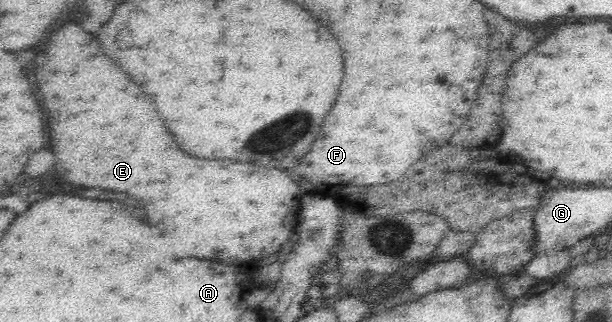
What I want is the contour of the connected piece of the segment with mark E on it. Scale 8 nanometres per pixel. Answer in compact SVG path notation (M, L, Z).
M75 22L65 24L51 34L43 52L47 62L39 68L35 78L39 94L43 96L41 104L49 118L51 150L57 156L57 170L63 180L87 188L105 188L105 192L119 192L125 194L125 198L133 198L136 209L127 204L127 200L111 201L118 202L129 216L142 218L147 226L155 228L153 232L161 234L161 242L165 242L165 250L169 250L169 258L173 258L173 262L181 258L201 258L221 262L221 266L237 270L237 274L241 274L241 290L245 290L245 294L241 294L241 302L246 303L246 297L253 288L250 277L253 278L253 273L265 264L265 257L271 263L284 262L297 240L295 226L301 200L297 180L300 175L291 177L279 168L263 168L233 160L199 160L183 154L169 130L163 126L155 106L139 90L137 82L133 82L129 74L117 66L117 62L109 62L97 38Z

